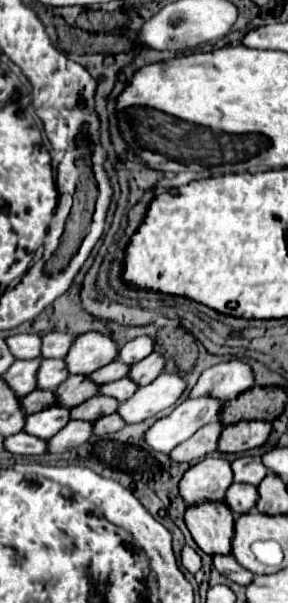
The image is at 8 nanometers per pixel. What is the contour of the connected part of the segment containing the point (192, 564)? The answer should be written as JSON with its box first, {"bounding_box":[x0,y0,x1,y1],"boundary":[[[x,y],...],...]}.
{"bounding_box":[182,546,202,574],"boundary":[[[184,546],[184,550],[182,550],[182,566],[192,574],[196,574],[200,570],[200,566],[202,566],[200,556],[190,546]]]}

